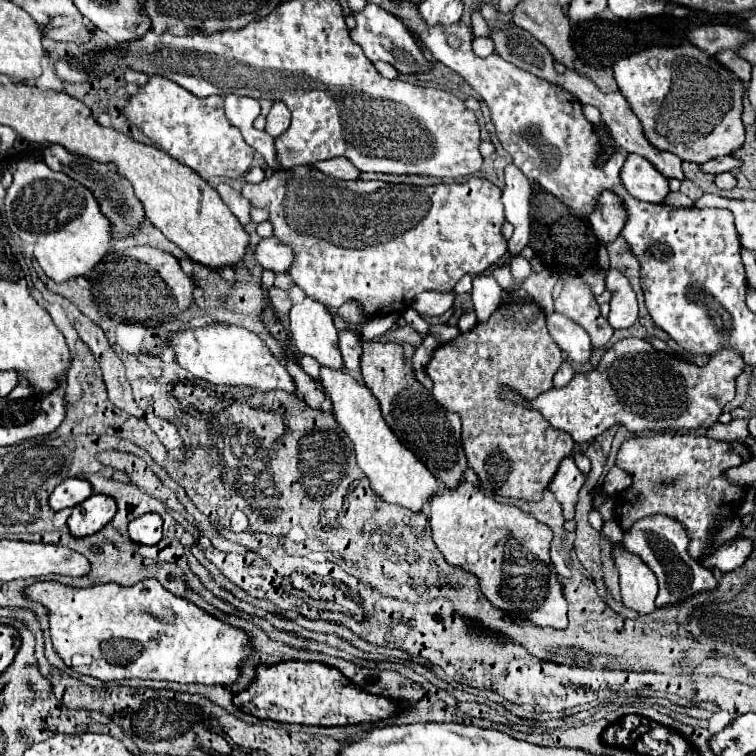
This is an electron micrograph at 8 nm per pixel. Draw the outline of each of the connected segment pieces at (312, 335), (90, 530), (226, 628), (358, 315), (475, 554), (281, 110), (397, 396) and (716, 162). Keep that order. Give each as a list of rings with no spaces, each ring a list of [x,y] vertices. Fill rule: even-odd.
[[[305,298],[301,304],[293,304],[289,316],[293,338],[301,354],[317,358],[321,366],[345,370],[339,352],[337,328],[333,326],[333,318],[321,302]]]
[[[93,494],[85,502],[73,508],[73,512],[67,518],[69,532],[77,538],[91,536],[99,532],[105,524],[113,520],[117,512],[117,504],[113,498],[103,496],[103,494]]]
[[[155,578],[129,588],[119,584],[71,588],[57,582],[35,582],[23,590],[23,596],[45,606],[51,642],[61,660],[75,672],[101,682],[151,678],[181,684],[233,684],[239,678],[241,660],[251,654],[243,630],[171,594]]]
[[[349,302],[349,304],[343,304],[341,308],[333,308],[333,310],[331,310],[331,314],[333,314],[333,316],[335,316],[335,314],[339,314],[341,318],[345,318],[345,322],[349,324],[349,328],[351,328],[351,330],[355,328],[355,324],[357,324],[357,322],[365,322],[365,320],[367,320],[367,318],[363,316],[363,312],[361,312],[359,304],[355,304],[355,302],[353,302],[353,304],[351,304],[351,302]]]
[[[463,482],[457,490],[447,490],[447,492],[431,498],[429,524],[433,530],[433,542],[437,544],[439,552],[447,560],[447,564],[473,574],[479,580],[479,588],[481,588],[483,596],[495,608],[501,608],[505,612],[527,614],[527,616],[533,614],[535,610],[539,610],[541,618],[539,618],[537,626],[549,626],[549,628],[557,628],[557,630],[563,630],[569,626],[567,602],[561,592],[563,586],[557,580],[557,574],[553,570],[553,562],[549,556],[549,544],[551,544],[551,528],[549,526],[537,522],[531,514],[521,512],[513,504],[495,502],[491,496],[483,494],[479,488],[471,486],[469,482]]]
[[[275,102],[269,116],[267,116],[267,126],[265,126],[265,132],[271,134],[273,138],[281,136],[287,128],[289,128],[291,120],[289,120],[289,108],[281,102]]]
[[[363,342],[361,370],[365,386],[373,392],[373,396],[381,404],[381,412],[389,428],[395,436],[405,444],[429,470],[435,474],[447,488],[457,488],[467,472],[467,456],[463,452],[461,442],[461,420],[455,412],[439,406],[433,394],[419,384],[413,374],[411,364],[403,358],[403,348],[399,344],[379,344],[379,342]]]
[[[719,156],[719,158],[713,158],[705,164],[701,164],[703,172],[709,172],[709,174],[721,174],[721,172],[733,172],[735,168],[741,168],[741,160],[733,158],[733,156]]]

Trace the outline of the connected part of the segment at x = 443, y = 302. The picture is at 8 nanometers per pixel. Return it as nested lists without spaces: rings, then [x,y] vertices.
[[[423,292],[413,300],[411,308],[421,316],[441,316],[453,306],[453,300],[455,294],[451,292]]]

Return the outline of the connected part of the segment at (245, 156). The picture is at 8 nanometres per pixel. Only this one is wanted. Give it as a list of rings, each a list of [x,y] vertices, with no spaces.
[[[153,76],[145,86],[137,90],[135,96],[131,96],[125,106],[125,116],[155,144],[159,144],[161,150],[191,170],[199,172],[199,176],[205,180],[213,180],[217,176],[239,178],[249,170],[253,162],[255,152],[245,144],[241,132],[235,130],[235,126],[231,126],[225,118],[221,96],[197,98],[173,80]]]

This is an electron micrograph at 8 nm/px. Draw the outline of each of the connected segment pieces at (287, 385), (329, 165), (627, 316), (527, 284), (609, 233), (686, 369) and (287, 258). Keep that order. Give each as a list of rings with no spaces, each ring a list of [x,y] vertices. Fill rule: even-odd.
[[[215,324],[185,332],[171,332],[167,336],[167,346],[173,348],[175,360],[181,368],[189,370],[195,378],[207,380],[211,384],[227,384],[227,386],[251,386],[257,390],[287,390],[295,392],[295,380],[289,372],[273,358],[263,340],[257,334],[229,324]]]
[[[347,158],[323,160],[323,162],[315,164],[315,168],[319,168],[327,176],[333,176],[333,178],[339,178],[339,180],[357,180],[359,174],[361,174]]]
[[[609,268],[605,272],[605,286],[613,294],[609,324],[615,330],[633,326],[637,320],[637,298],[635,298],[635,292],[633,292],[629,280],[619,270]]]
[[[543,270],[539,274],[531,274],[531,278],[527,278],[521,288],[527,290],[537,304],[546,305],[541,308],[545,308],[543,311],[546,314],[551,314],[555,311],[552,297],[555,282],[557,282],[557,276],[551,276],[547,270]]]
[[[603,192],[599,196],[599,208],[589,216],[589,222],[595,238],[601,244],[611,244],[619,236],[625,218],[627,214],[619,196],[613,192]]]
[[[627,338],[617,342],[611,350],[607,350],[607,354],[595,370],[587,374],[575,374],[565,388],[553,388],[551,392],[543,392],[539,398],[531,402],[531,408],[539,410],[551,426],[567,430],[577,444],[585,444],[597,438],[615,422],[623,424],[633,434],[671,430],[687,432],[703,426],[709,428],[717,422],[719,414],[723,412],[723,406],[731,400],[731,394],[735,394],[735,378],[743,372],[743,366],[743,356],[739,356],[735,348],[721,348],[719,352],[715,352],[715,356],[711,356],[705,368],[699,368],[693,362],[677,360],[675,356],[667,356],[665,352],[655,350],[645,340]]]
[[[265,238],[259,242],[255,250],[255,260],[273,272],[287,272],[293,260],[291,248],[287,244],[281,244],[277,238]]]

